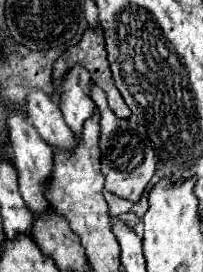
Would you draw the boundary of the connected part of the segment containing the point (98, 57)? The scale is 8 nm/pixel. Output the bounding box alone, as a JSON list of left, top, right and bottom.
[54,27,130,117]

